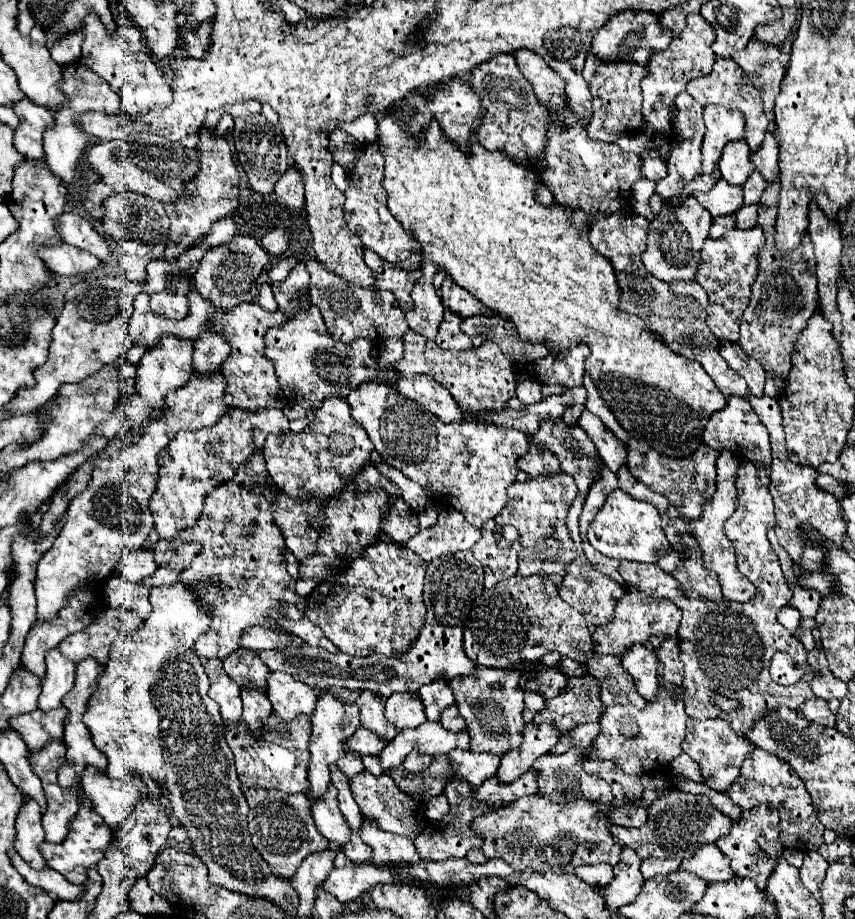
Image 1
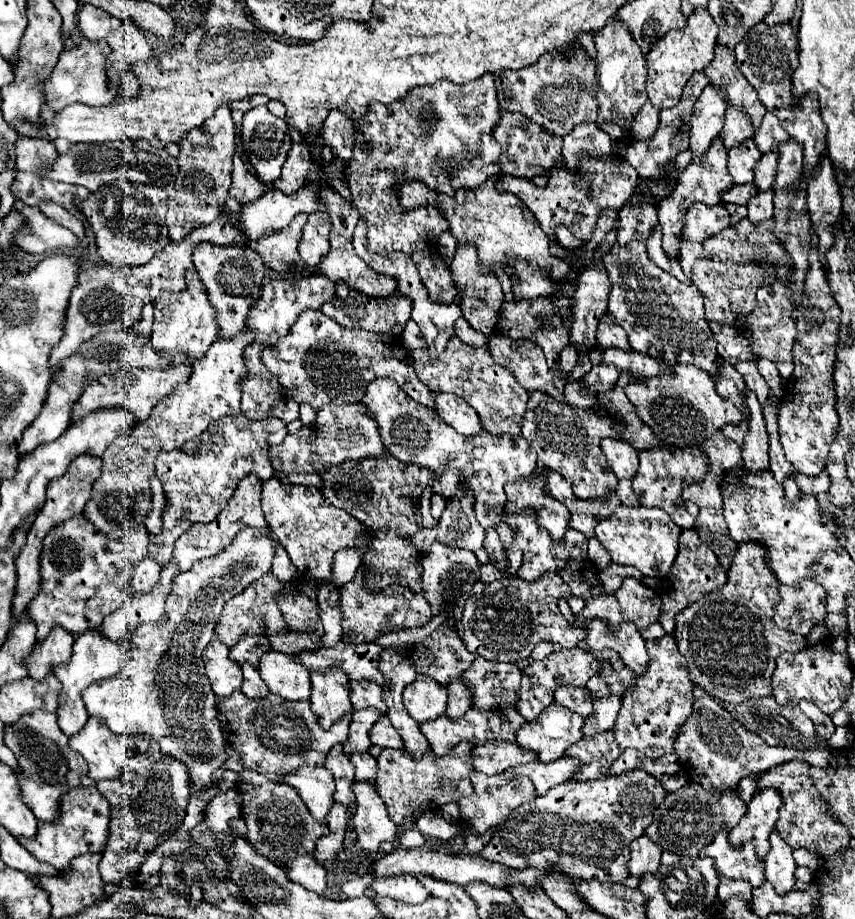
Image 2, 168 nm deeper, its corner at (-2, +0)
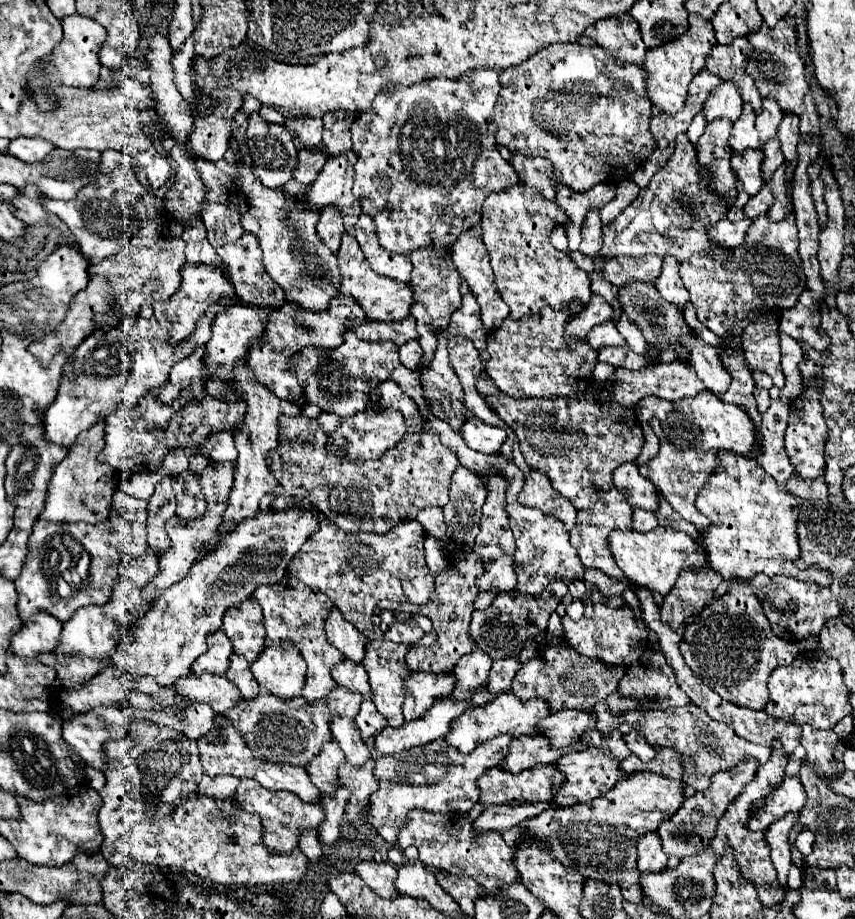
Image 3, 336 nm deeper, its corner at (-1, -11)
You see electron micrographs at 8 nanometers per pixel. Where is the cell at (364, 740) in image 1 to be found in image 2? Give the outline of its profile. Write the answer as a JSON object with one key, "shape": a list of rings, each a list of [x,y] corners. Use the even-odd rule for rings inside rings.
{"shape":[[[387,716],[373,724],[371,742],[381,748],[403,748],[403,738],[399,736],[399,732],[395,732],[395,728],[387,720]]]}

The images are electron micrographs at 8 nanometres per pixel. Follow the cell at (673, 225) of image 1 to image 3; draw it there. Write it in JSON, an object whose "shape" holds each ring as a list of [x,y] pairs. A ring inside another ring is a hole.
{"shape":[[[726,217],[720,219],[716,225],[708,229],[708,237],[722,245],[722,247],[738,247],[744,241],[744,235],[748,231],[750,219],[742,219],[738,223],[730,223]]]}

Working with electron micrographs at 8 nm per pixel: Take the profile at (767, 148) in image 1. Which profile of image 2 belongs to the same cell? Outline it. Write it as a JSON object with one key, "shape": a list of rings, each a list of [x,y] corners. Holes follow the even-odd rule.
{"shape":[[[767,112],[765,118],[763,118],[763,122],[761,122],[761,126],[757,128],[753,140],[755,140],[755,144],[759,146],[759,150],[761,150],[763,154],[767,154],[767,152],[771,152],[773,148],[777,148],[781,142],[785,142],[787,138],[789,138],[789,134],[787,134],[785,128],[781,126],[779,118],[777,118],[775,114]]]}

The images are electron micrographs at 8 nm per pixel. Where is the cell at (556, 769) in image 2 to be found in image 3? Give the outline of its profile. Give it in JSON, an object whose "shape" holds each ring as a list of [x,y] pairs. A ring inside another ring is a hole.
{"shape":[[[584,749],[584,751],[572,751],[558,759],[556,769],[564,775],[564,781],[554,787],[554,797],[552,803],[558,807],[570,807],[576,803],[588,803],[590,799],[596,799],[598,795],[604,795],[618,779],[626,777],[626,773],[618,771],[618,763],[606,755],[606,751],[598,749]]]}

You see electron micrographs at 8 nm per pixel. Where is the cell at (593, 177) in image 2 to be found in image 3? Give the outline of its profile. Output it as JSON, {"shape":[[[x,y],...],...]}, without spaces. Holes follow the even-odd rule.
{"shape":[[[514,185],[504,191],[494,191],[482,203],[482,239],[490,255],[490,263],[494,269],[494,279],[498,291],[506,305],[510,307],[512,319],[522,319],[526,315],[534,315],[544,307],[552,309],[566,309],[574,299],[582,301],[582,305],[590,303],[592,291],[588,275],[576,267],[576,263],[562,251],[554,249],[550,243],[550,233],[556,225],[568,225],[568,215],[556,201],[548,201],[536,189],[525,185]]]}

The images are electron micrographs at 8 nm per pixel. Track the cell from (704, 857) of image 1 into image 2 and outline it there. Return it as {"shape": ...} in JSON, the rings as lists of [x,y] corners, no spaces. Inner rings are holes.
{"shape":[[[721,830],[715,840],[699,852],[699,856],[713,858],[717,872],[727,878],[749,880],[753,886],[763,884],[763,860],[755,856],[755,848],[751,848],[751,844],[743,844],[743,848],[731,848],[727,836],[729,832]]]}

